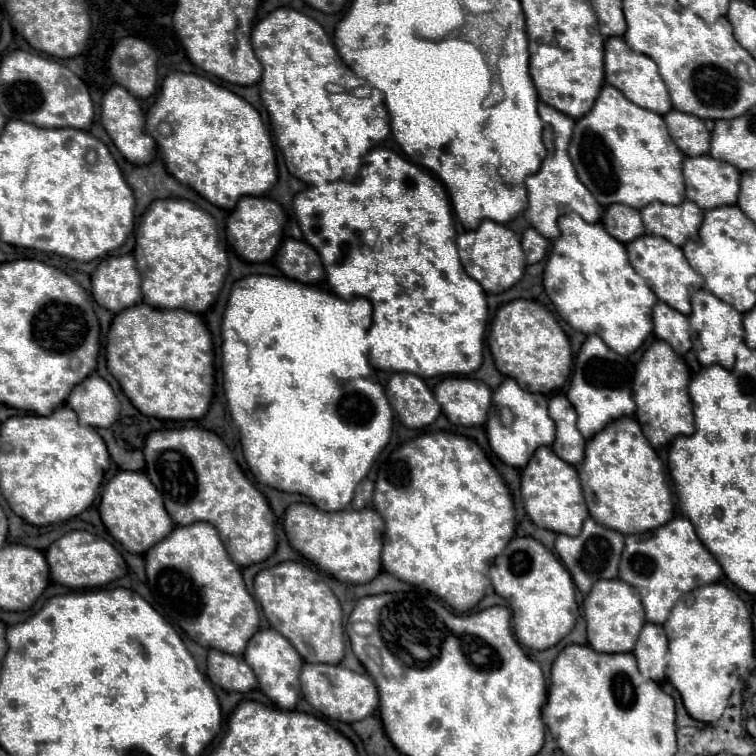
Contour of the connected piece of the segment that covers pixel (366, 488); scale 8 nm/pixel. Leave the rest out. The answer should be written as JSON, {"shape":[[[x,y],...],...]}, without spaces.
{"shape":[[[364,479],[358,487],[356,487],[356,493],[354,493],[354,499],[352,499],[352,507],[354,509],[362,509],[366,505],[370,505],[372,501],[372,481]]]}

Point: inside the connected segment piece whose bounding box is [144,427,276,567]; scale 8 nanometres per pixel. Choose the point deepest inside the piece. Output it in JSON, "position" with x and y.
{"position":[193,469]}

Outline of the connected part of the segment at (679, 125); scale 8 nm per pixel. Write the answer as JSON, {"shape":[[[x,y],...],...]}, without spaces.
{"shape":[[[672,109],[664,115],[664,121],[668,125],[670,137],[680,147],[680,151],[688,157],[704,155],[710,147],[710,133],[702,119]]]}

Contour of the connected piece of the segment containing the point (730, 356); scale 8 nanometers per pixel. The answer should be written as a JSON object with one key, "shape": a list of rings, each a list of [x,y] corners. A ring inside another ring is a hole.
{"shape":[[[700,289],[692,293],[692,313],[690,313],[690,329],[692,329],[692,349],[698,361],[708,365],[724,365],[724,369],[732,369],[736,357],[736,345],[744,339],[742,327],[742,313],[736,311],[732,305],[720,301],[716,295]]]}

